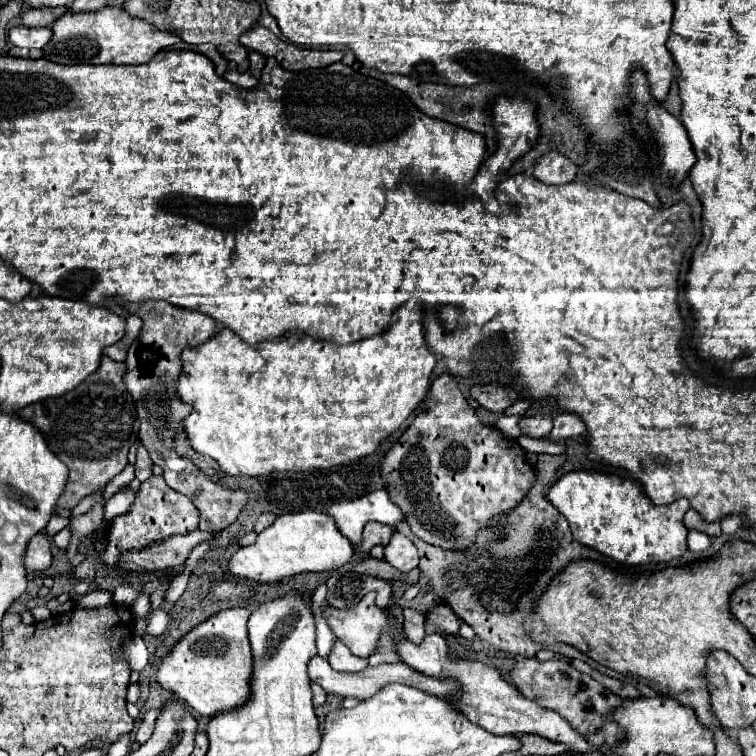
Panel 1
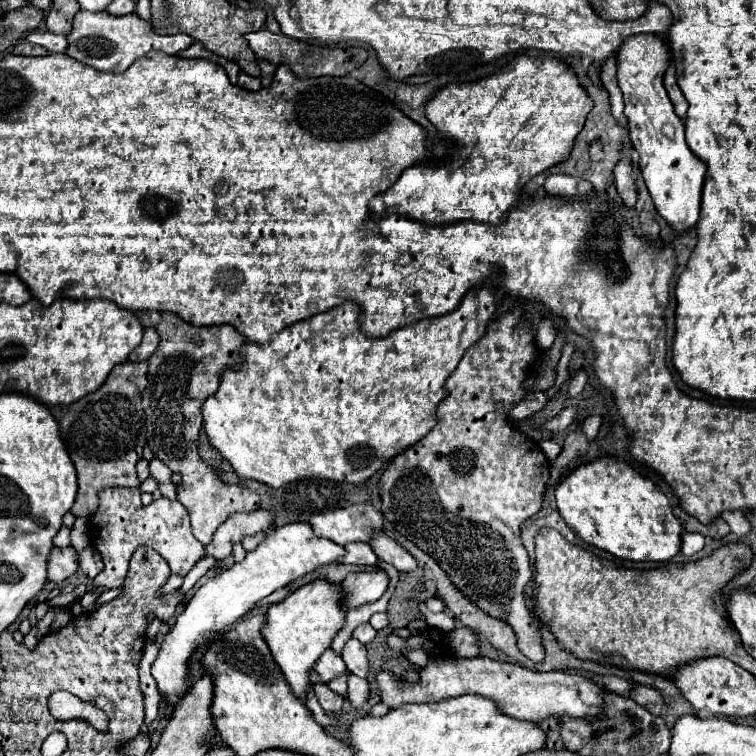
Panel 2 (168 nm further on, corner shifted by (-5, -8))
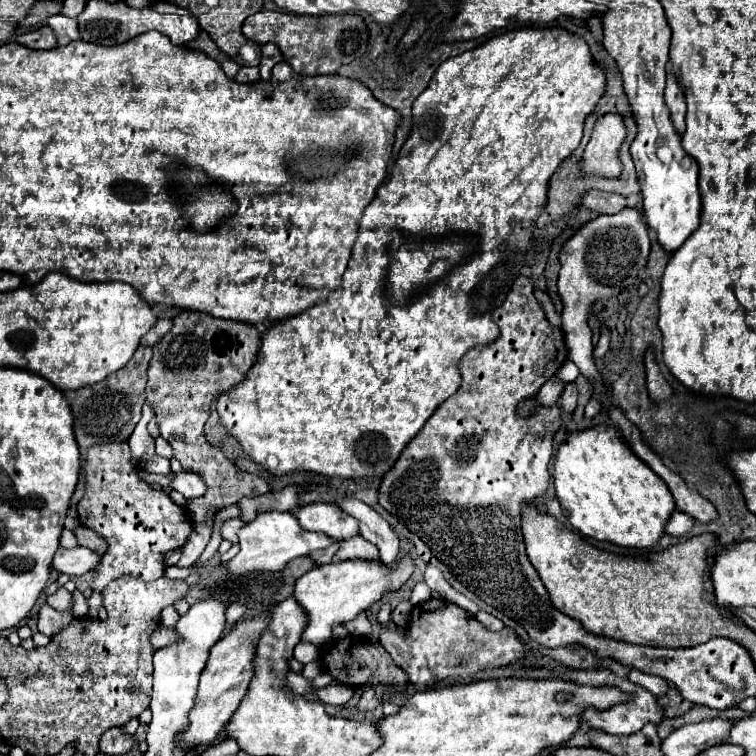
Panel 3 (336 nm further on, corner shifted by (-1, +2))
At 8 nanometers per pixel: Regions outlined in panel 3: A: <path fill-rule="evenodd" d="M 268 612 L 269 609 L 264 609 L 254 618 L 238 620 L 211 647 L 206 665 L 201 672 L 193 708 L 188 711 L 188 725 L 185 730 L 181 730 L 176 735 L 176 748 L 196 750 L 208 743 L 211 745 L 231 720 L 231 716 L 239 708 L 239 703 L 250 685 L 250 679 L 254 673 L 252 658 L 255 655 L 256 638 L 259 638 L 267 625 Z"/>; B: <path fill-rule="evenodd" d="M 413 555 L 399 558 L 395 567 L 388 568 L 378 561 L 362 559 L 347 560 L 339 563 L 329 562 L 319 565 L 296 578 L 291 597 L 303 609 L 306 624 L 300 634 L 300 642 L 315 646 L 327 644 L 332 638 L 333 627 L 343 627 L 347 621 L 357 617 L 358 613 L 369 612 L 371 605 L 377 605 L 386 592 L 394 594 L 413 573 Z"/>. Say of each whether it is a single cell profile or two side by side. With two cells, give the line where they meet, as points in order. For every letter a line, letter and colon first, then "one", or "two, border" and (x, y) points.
A: one
B: one

